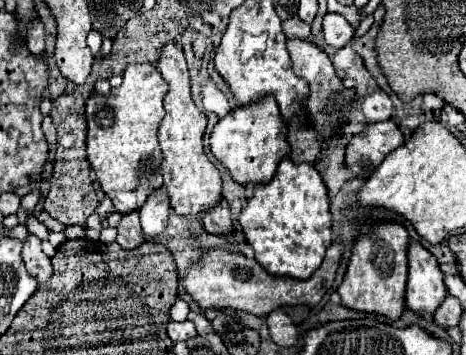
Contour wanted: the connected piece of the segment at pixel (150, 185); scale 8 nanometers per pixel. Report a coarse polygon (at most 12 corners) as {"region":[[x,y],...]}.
{"region":[[130,64],[86,104],[88,160],[116,212],[162,188],[168,84]]}

